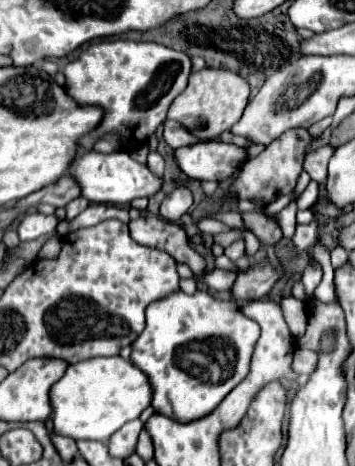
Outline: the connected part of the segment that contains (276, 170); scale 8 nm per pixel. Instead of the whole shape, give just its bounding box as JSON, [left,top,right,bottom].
[229,127,315,205]

